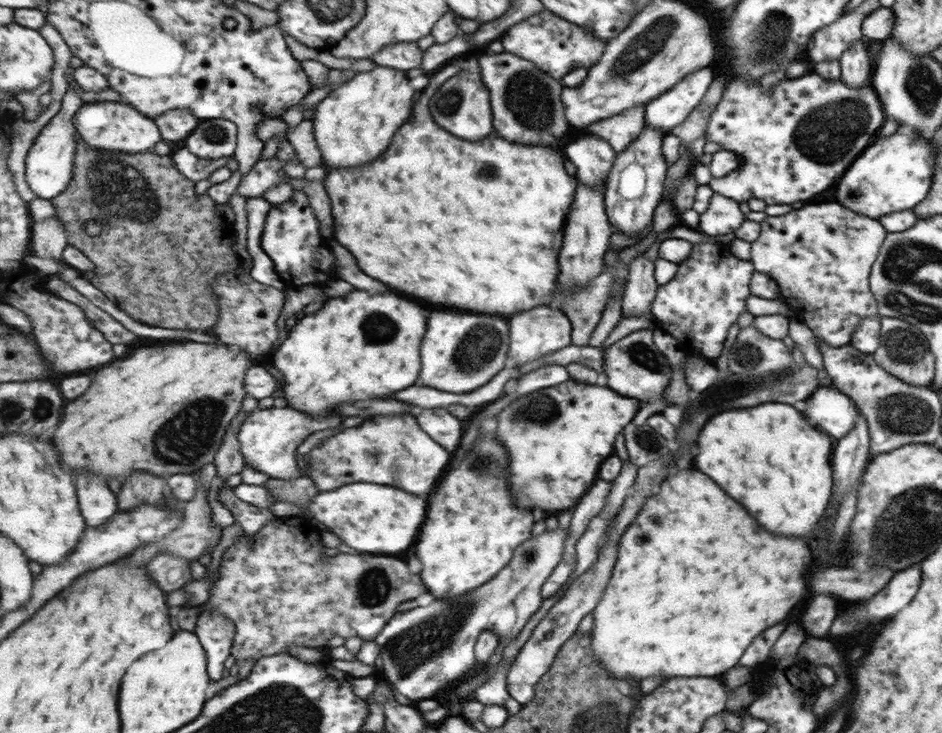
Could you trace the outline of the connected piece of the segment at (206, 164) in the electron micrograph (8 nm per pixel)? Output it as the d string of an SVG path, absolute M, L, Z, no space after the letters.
M183 148L183 150L179 150L179 152L175 154L174 161L177 169L179 169L189 181L199 182L200 180L209 180L209 177L211 177L215 171L226 167L231 158L234 158L234 156L205 161L196 154L193 154L193 152L189 152L188 148Z

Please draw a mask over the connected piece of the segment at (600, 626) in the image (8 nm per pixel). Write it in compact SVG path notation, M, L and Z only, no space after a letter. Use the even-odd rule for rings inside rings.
M691 466L681 469L673 476L665 477L656 487L653 494L647 497L635 515L632 526L628 526L619 537L617 548L617 560L609 578L609 584L605 586L605 592L601 596L599 606L593 610L593 656L597 656L603 668L613 678L651 678L651 676L708 676L717 678L717 674L729 670L735 666L747 644L761 634L765 628L781 622L787 612L805 596L805 578L811 568L811 552L805 544L805 540L793 540L785 536L777 536L767 532L765 528L757 528L757 522L723 490L713 484L711 478L705 474L693 470Z

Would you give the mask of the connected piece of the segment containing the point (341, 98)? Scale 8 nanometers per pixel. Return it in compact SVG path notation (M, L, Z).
M377 64L373 69L356 73L350 81L339 84L335 92L316 107L315 117L312 120L315 138L321 149L325 167L331 169L341 168L341 166L363 166L369 160L379 158L391 144L395 132L407 122L405 118L411 116L413 96L415 96L415 90L404 70Z

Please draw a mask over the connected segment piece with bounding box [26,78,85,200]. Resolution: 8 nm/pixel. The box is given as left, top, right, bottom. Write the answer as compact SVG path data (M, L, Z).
M67 78L66 82L69 85L69 90L62 101L62 110L47 126L43 127L43 131L34 141L26 158L26 180L31 190L38 197L49 200L63 194L70 181L73 180L76 148L79 146L78 132L73 123L73 118L85 103L75 93L72 85L69 84L70 78Z

